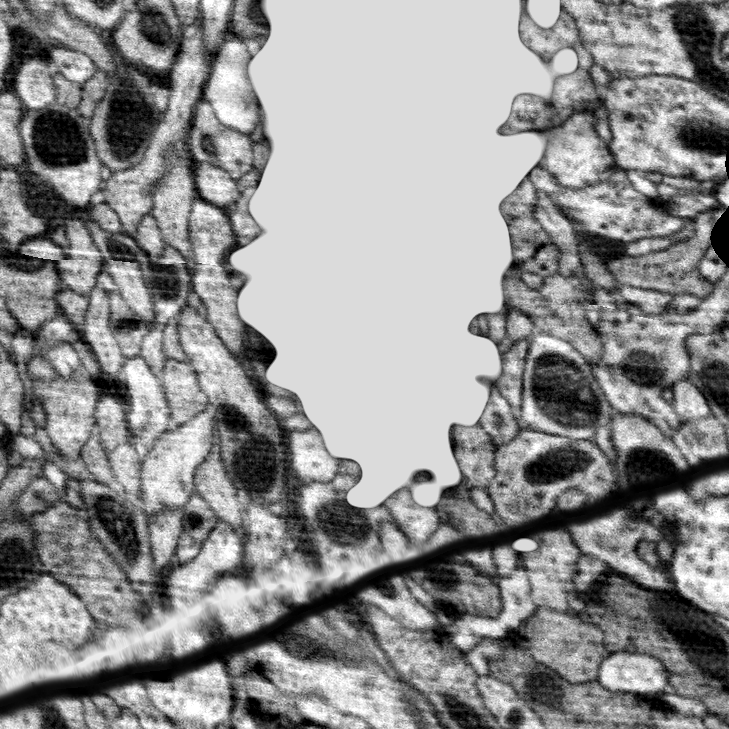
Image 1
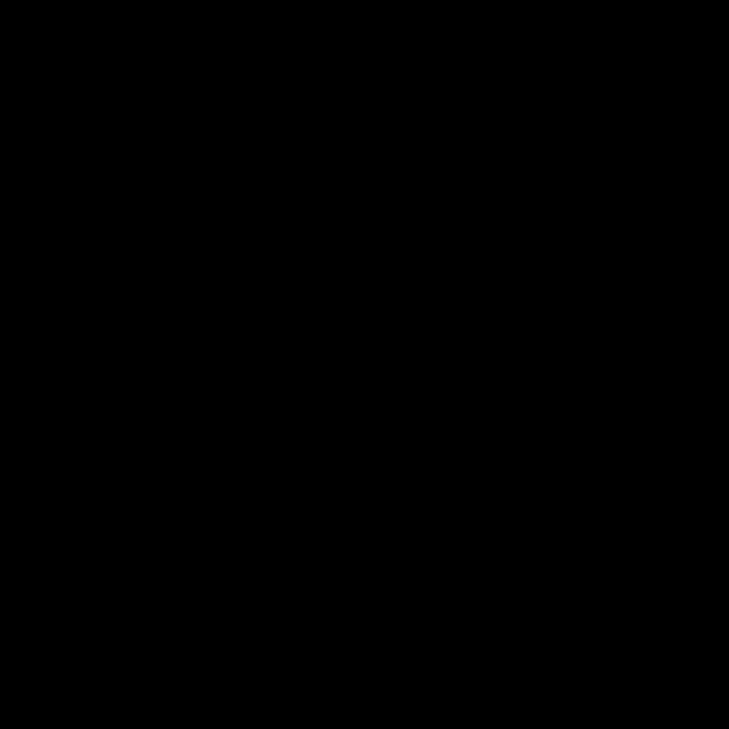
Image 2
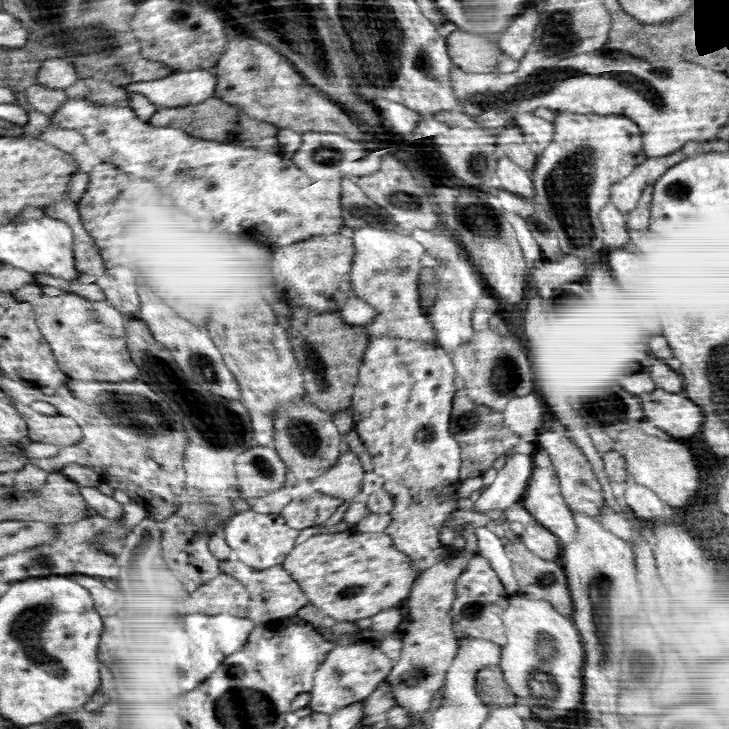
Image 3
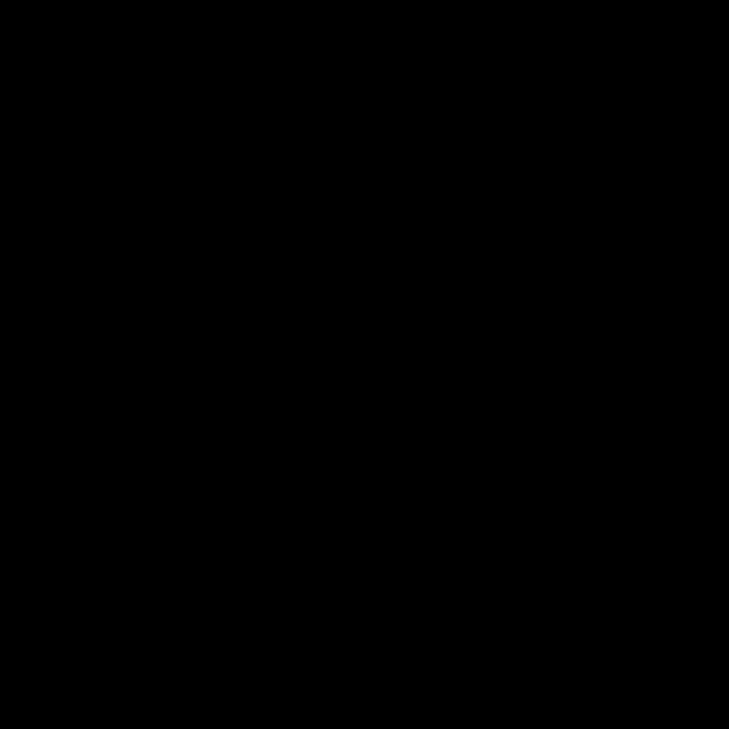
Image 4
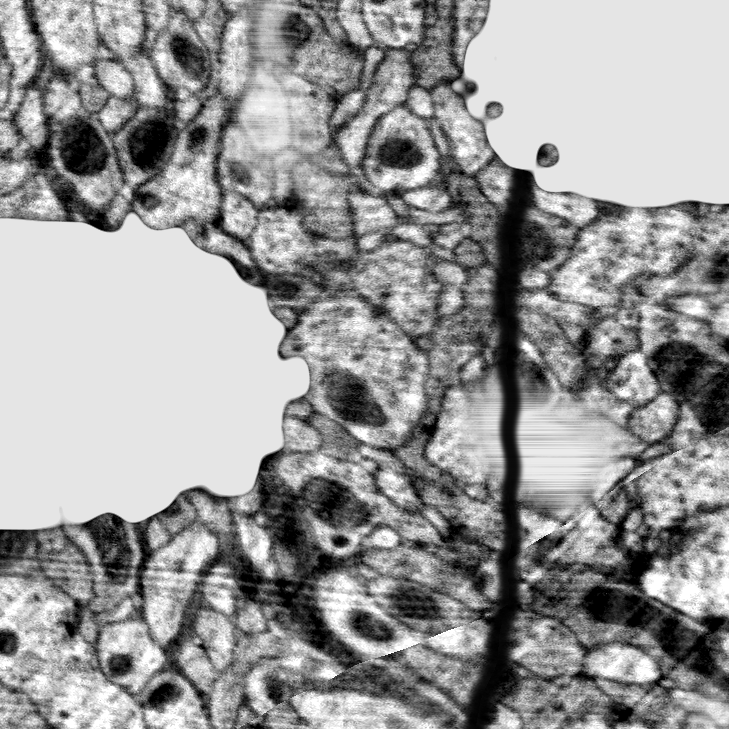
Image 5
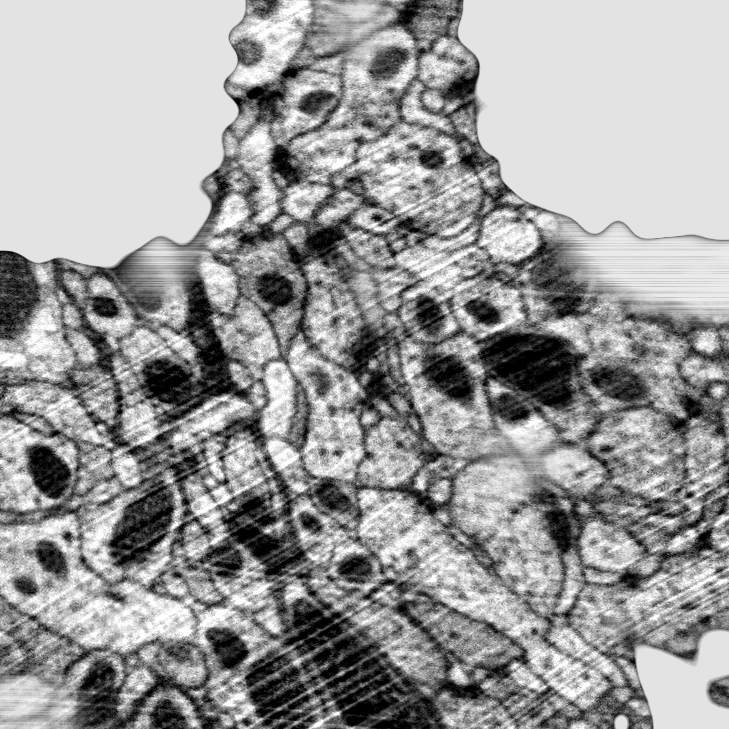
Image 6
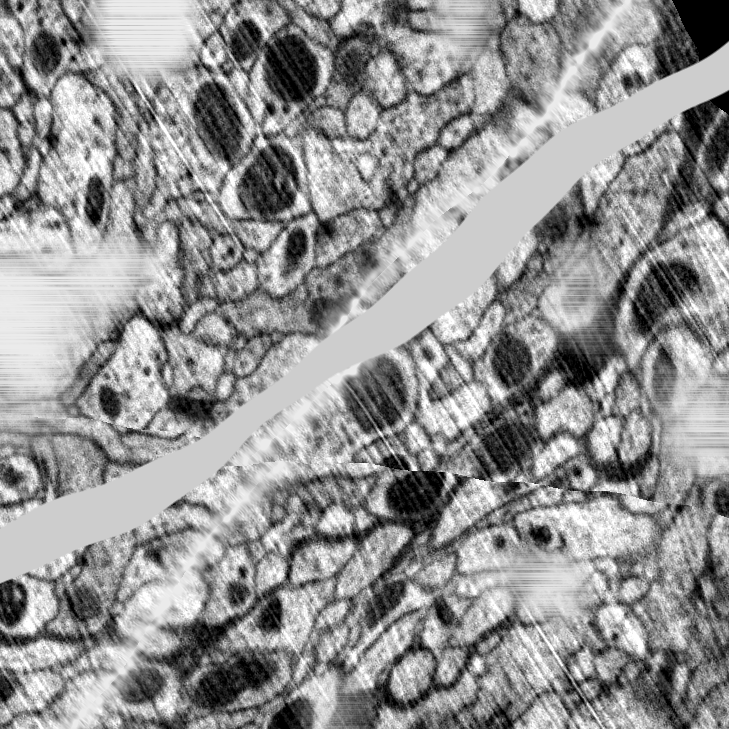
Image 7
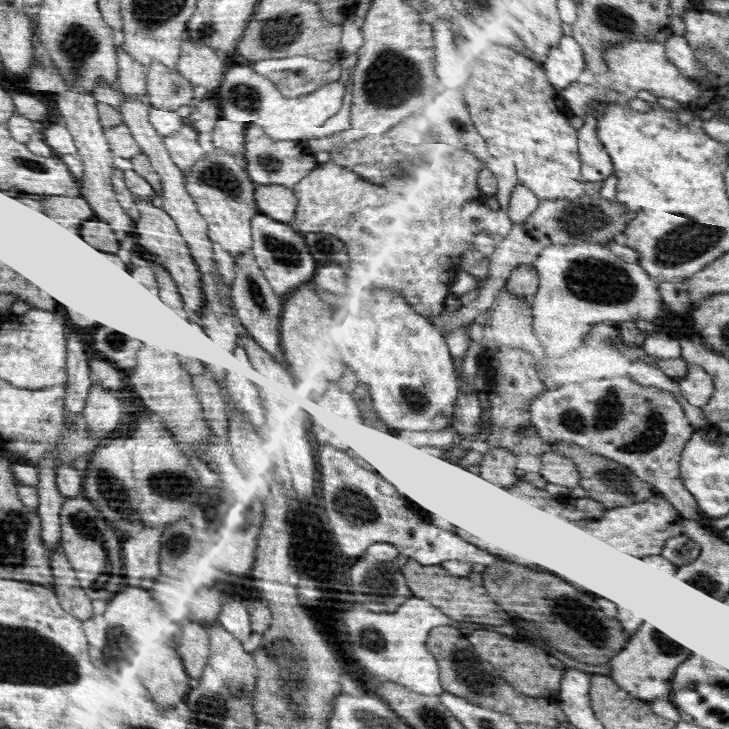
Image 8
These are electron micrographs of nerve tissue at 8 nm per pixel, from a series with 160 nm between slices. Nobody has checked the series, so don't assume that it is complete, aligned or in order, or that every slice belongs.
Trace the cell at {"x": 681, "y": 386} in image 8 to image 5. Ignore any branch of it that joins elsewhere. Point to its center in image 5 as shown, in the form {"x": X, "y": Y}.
{"x": 631, "y": 380}

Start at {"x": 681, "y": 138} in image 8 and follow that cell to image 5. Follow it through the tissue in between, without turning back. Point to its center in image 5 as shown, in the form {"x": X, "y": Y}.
{"x": 653, "y": 239}

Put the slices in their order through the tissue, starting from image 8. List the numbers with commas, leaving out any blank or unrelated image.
8, 5, 1, 7, 3, 6

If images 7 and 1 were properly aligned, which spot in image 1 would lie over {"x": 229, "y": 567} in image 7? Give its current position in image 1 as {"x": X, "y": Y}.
{"x": 232, "y": 139}

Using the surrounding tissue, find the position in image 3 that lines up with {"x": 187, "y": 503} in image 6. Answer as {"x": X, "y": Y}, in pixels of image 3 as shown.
{"x": 540, "y": 193}

